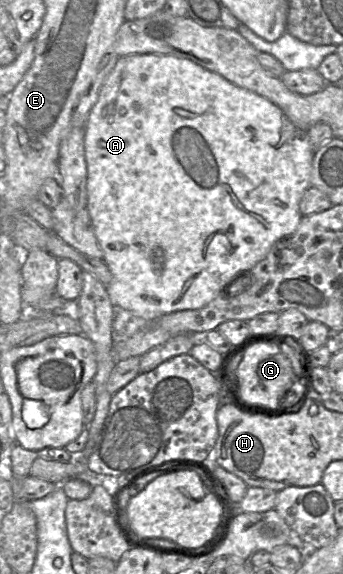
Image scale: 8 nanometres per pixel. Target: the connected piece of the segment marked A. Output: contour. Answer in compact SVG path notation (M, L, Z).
M158 54L119 57L89 112L84 151L87 165L87 210L98 244L104 253L103 260L112 273L111 283L106 286L107 293L116 309L128 310L148 321L172 312L204 307L218 295L225 293L226 287L239 275L250 271L264 259L277 241L291 235L302 219L299 204L304 192L311 186L314 158L307 130L294 125L269 100L232 84L191 60Z

